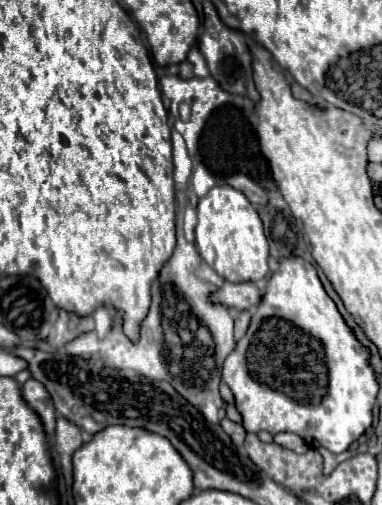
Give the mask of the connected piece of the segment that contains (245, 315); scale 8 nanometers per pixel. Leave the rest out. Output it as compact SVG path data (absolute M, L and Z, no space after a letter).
M241 311L241 313L237 315L237 319L235 319L235 339L237 339L237 341L245 335L247 327L249 327L249 319L251 319L249 311Z

